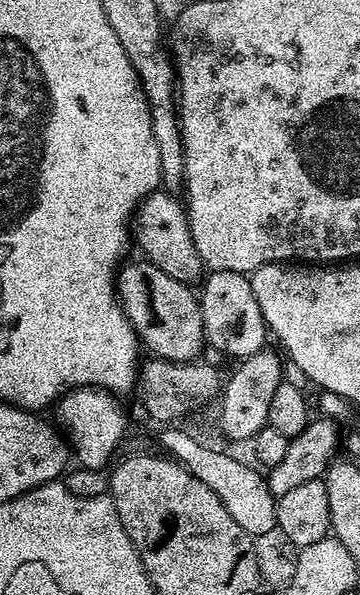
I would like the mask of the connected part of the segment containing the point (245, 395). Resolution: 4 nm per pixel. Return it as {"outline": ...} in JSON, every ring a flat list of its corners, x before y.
{"outline":[[231,270,210,271,204,277,205,285,199,288,199,299,201,302,201,314,203,316,203,330,205,331,205,342,210,349,222,352,225,356,249,356,241,364,226,382,222,385,219,396,219,428,222,434,231,440,252,439,259,429,266,427,269,419,272,395,283,382,283,368,278,356,273,352,257,352,267,340,267,329,265,319,259,310,259,304,255,302,255,296,251,290,249,276,243,272,232,272]]}

